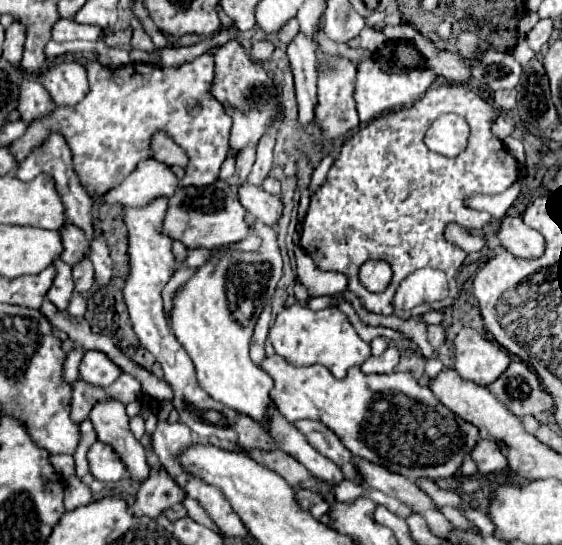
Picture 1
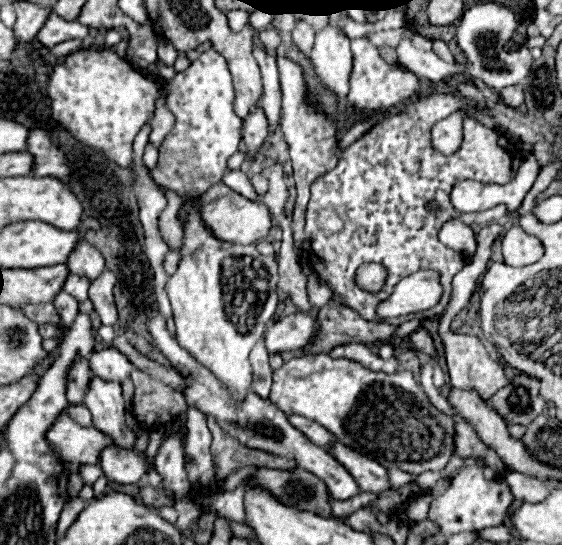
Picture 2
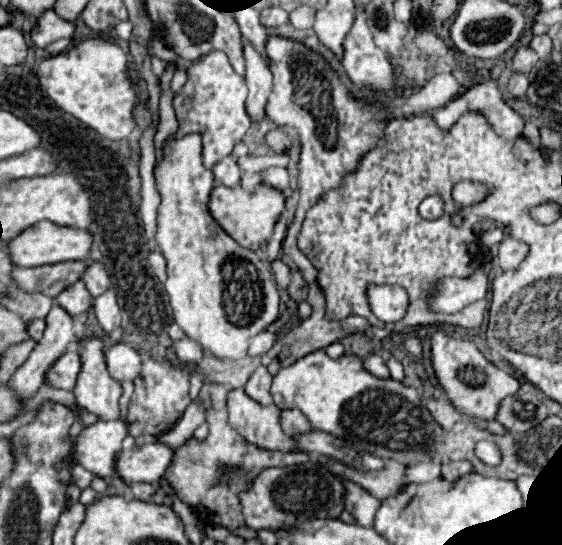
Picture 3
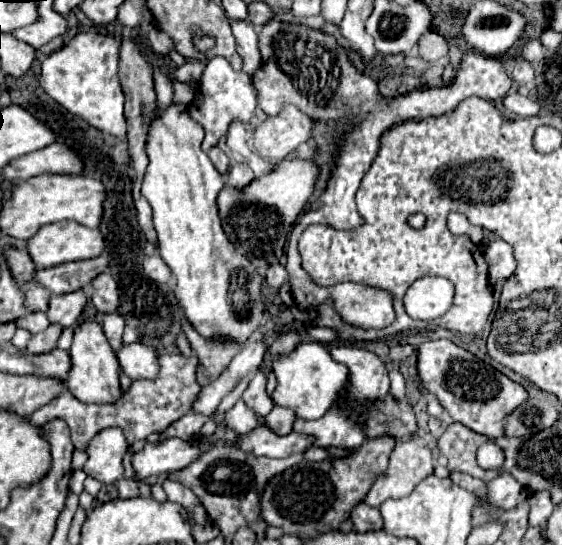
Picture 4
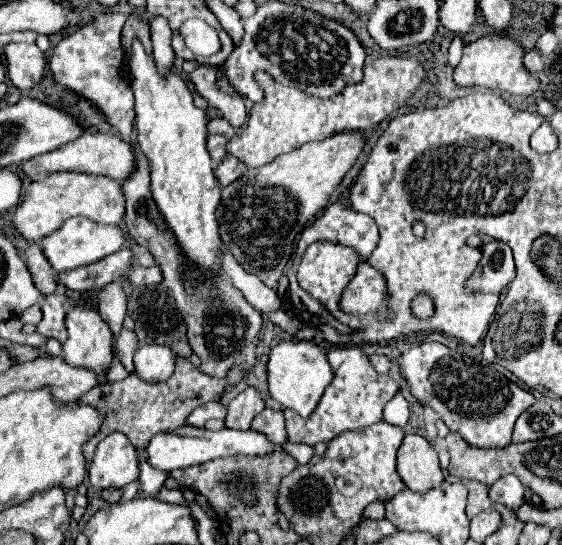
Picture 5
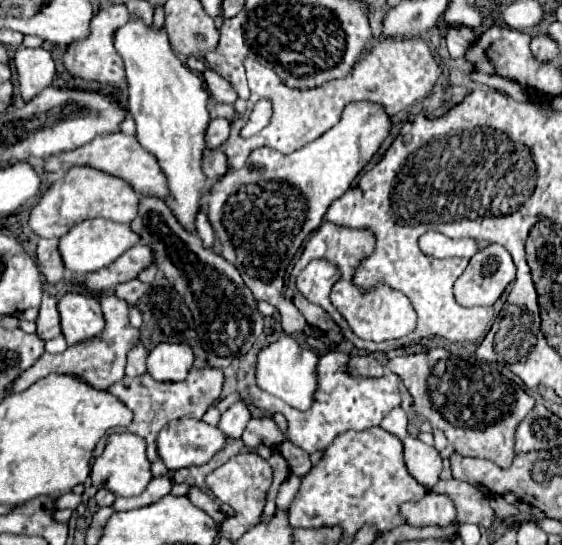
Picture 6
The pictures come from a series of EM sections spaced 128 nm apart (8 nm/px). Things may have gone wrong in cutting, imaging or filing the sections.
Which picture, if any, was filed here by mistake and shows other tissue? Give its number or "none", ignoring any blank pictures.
none

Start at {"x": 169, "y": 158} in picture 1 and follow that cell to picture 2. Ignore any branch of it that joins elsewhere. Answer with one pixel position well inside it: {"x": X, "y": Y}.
{"x": 164, "y": 122}

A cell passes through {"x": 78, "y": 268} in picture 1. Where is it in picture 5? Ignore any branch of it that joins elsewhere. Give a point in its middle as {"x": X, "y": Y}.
{"x": 54, "y": 308}

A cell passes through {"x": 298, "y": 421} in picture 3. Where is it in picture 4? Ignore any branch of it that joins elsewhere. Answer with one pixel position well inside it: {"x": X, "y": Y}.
{"x": 281, "y": 420}

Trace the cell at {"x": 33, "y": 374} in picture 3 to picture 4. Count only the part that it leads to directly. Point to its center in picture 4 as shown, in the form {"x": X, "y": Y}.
{"x": 41, "y": 344}

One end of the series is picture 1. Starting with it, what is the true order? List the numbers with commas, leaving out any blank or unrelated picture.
1, 2, 3, 4, 5, 6

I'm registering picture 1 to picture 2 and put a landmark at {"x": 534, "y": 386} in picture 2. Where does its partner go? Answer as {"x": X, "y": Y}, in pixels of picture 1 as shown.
{"x": 534, "y": 386}

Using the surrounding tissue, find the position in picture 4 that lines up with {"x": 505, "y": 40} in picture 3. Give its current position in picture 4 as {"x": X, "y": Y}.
{"x": 505, "y": 40}

